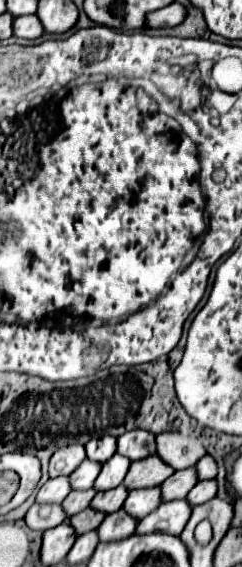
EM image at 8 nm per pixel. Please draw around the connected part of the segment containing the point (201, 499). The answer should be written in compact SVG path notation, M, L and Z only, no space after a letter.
M207 479L207 481L199 481L187 495L187 501L195 507L201 505L209 499L213 499L217 495L217 481L215 479Z

